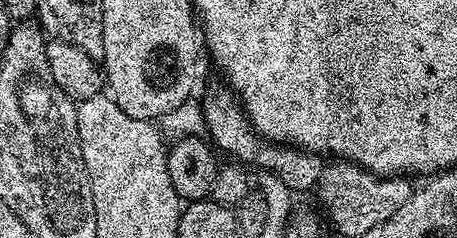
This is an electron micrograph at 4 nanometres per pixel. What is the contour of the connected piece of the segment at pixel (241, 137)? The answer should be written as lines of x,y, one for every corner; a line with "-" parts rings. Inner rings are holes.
217,83
208,85
206,93
200,96
200,107
204,114
209,143
219,153
227,152
230,158
237,161
239,165
255,164
255,169
270,172
276,178
280,178
280,182
284,182
284,186
288,186
291,193
306,192
309,188
311,191
317,185
322,173
323,157
315,156
312,152
303,152
300,148
292,148
285,144
272,144
265,140
246,117
242,101
235,96
234,91
225,83

